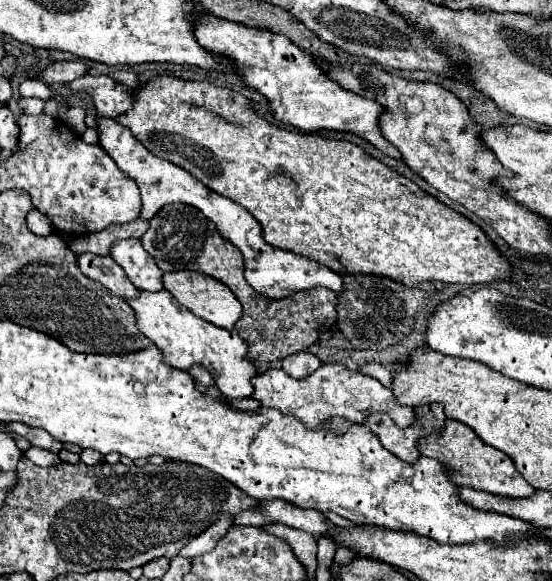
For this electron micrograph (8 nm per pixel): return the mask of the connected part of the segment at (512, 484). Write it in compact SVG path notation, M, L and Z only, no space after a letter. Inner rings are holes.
M445 420L443 430L431 432L429 436L419 438L417 448L419 448L421 456L435 458L435 460L443 462L447 468L455 470L459 486L469 486L475 490L485 490L491 494L515 496L515 498L525 498L525 496L533 494L533 486L527 484L527 480L517 472L513 460L505 452L495 450L493 446L485 444L469 426L465 426L461 422Z

